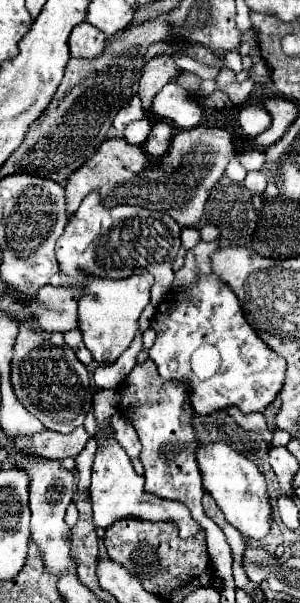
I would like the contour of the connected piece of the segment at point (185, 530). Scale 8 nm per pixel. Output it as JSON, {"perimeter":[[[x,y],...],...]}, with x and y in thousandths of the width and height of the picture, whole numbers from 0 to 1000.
{"perimeter":[[[343,645],[310,655],[310,685],[317,685],[317,731],[323,751],[310,768],[310,798],[303,798],[303,831],[310,831],[310,864],[323,874],[363,874],[403,861],[463,861],[463,864],[577,864],[597,874],[597,887],[643,891],[670,881],[630,857],[630,844],[617,844],[597,831],[537,831],[477,814],[477,791],[457,788],[437,774],[430,755],[390,735],[383,718],[370,711],[370,688],[390,682],[403,668],[403,655],[390,645]]]}

